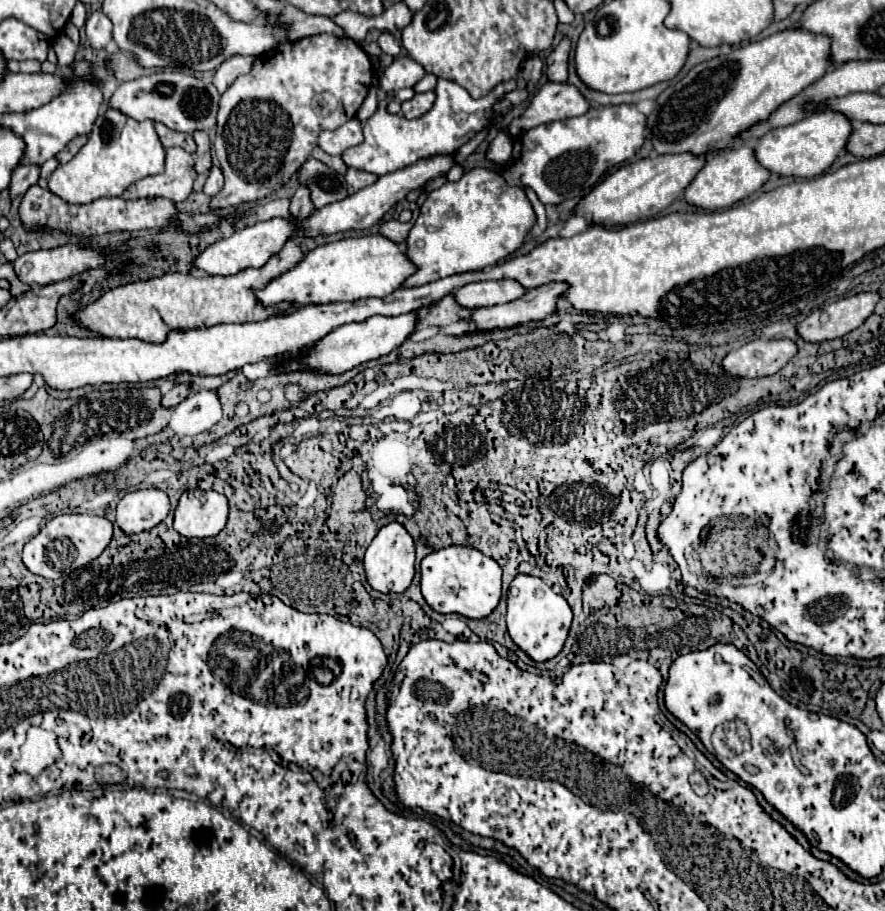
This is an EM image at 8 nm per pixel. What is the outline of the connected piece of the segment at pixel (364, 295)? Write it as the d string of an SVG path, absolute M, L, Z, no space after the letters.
M382 235L350 237L350 239L340 239L316 247L296 267L268 281L264 289L254 289L254 295L264 307L272 307L282 301L300 307L300 305L314 305L314 303L386 297L392 291L396 291L406 281L406 277L410 277L414 271L416 267L390 239Z

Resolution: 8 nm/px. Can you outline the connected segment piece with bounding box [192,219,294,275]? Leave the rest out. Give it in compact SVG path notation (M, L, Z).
M270 219L270 221L262 221L256 223L252 227L244 227L238 229L232 237L228 239L218 239L214 245L206 247L192 263L194 269L200 269L208 275L236 275L238 271L250 269L250 267L262 267L266 265L266 261L276 255L282 245L286 243L286 239L294 235L294 227L290 219Z

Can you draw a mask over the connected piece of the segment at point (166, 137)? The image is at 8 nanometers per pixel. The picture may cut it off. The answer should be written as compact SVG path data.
M156 123L156 133L158 133L164 149L168 149L168 147L182 147L182 149L186 149L188 153L194 153L194 151L196 151L196 143L194 143L192 137L186 135L186 133L172 131L172 129L164 127L162 123Z

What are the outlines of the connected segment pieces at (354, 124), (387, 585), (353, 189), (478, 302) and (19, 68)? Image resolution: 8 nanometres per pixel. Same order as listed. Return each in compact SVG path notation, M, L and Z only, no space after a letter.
M358 119L346 121L342 127L334 131L322 131L318 137L318 145L328 153L328 155L342 155L346 149L362 143L362 127Z
M390 523L378 531L370 547L366 549L364 557L364 569L366 569L366 579L374 591L380 593L404 593L412 579L414 579L414 561L416 561L416 545L410 533L400 525L400 523Z
M348 169L346 173L346 185L348 185L348 195L358 193L364 187L370 187L372 183L376 183L376 175L366 173L366 171L358 171L358 169Z
M508 279L478 281L478 283L468 283L458 291L454 291L454 299L464 309L478 309L478 307L492 307L514 301L524 293L526 289L516 281L508 281Z
M8 61L8 71L12 73L42 73L38 61Z

